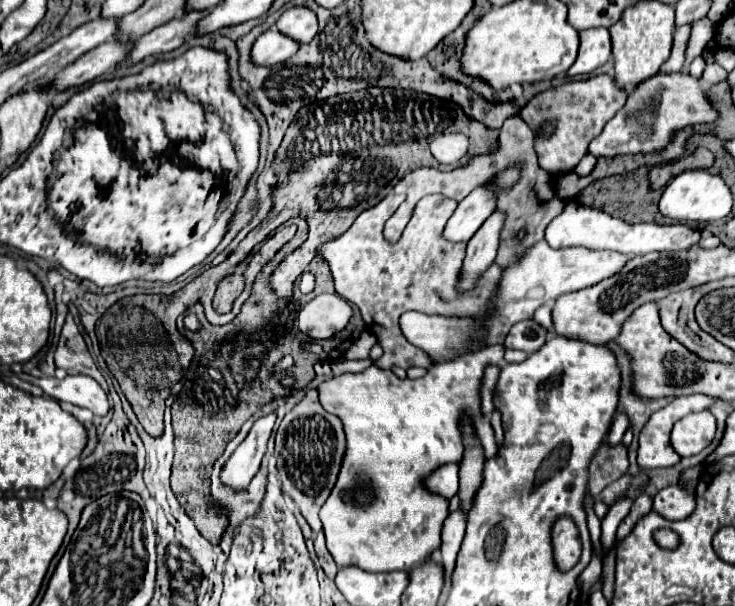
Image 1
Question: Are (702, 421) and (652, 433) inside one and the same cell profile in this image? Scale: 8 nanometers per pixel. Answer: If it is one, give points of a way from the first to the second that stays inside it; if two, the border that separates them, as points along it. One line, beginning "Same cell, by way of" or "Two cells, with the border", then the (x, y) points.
Two cells, with the border (682, 459), (673, 450), (670, 443), (671, 430), (675, 422), (684, 418), (687, 414), (709, 409)

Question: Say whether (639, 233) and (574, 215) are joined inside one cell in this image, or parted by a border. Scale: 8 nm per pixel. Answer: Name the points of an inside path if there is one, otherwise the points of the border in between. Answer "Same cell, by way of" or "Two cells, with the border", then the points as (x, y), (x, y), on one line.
Same cell, by way of (603, 238)

